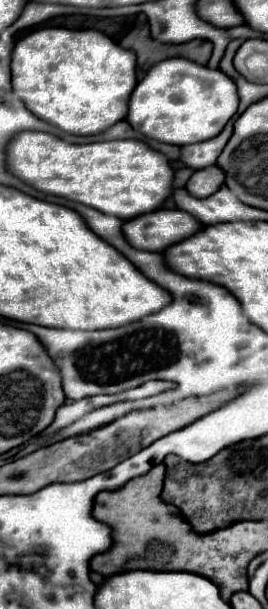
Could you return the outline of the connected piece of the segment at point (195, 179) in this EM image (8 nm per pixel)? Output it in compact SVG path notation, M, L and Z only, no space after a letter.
M212 165L212 167L204 167L204 169L194 171L186 183L186 189L194 197L210 197L222 183L224 183L222 169L218 165Z

